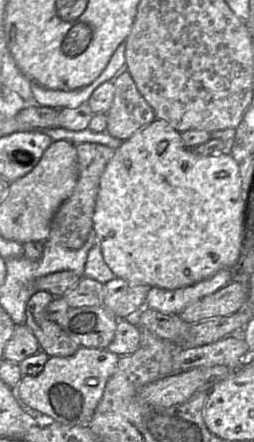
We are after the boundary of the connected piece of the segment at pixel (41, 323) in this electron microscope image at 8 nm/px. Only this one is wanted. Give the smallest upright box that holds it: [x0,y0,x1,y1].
[24,291,80,357]

